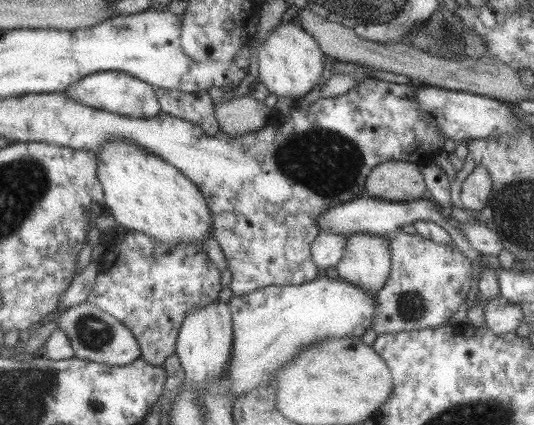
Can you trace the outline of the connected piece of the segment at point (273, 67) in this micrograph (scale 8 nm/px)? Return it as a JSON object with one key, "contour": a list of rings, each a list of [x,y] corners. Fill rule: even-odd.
{"contour":[[[281,24],[259,49],[259,76],[265,87],[278,97],[299,99],[315,85],[319,85],[323,72],[329,70],[330,59],[323,53],[317,40],[301,26]]]}

